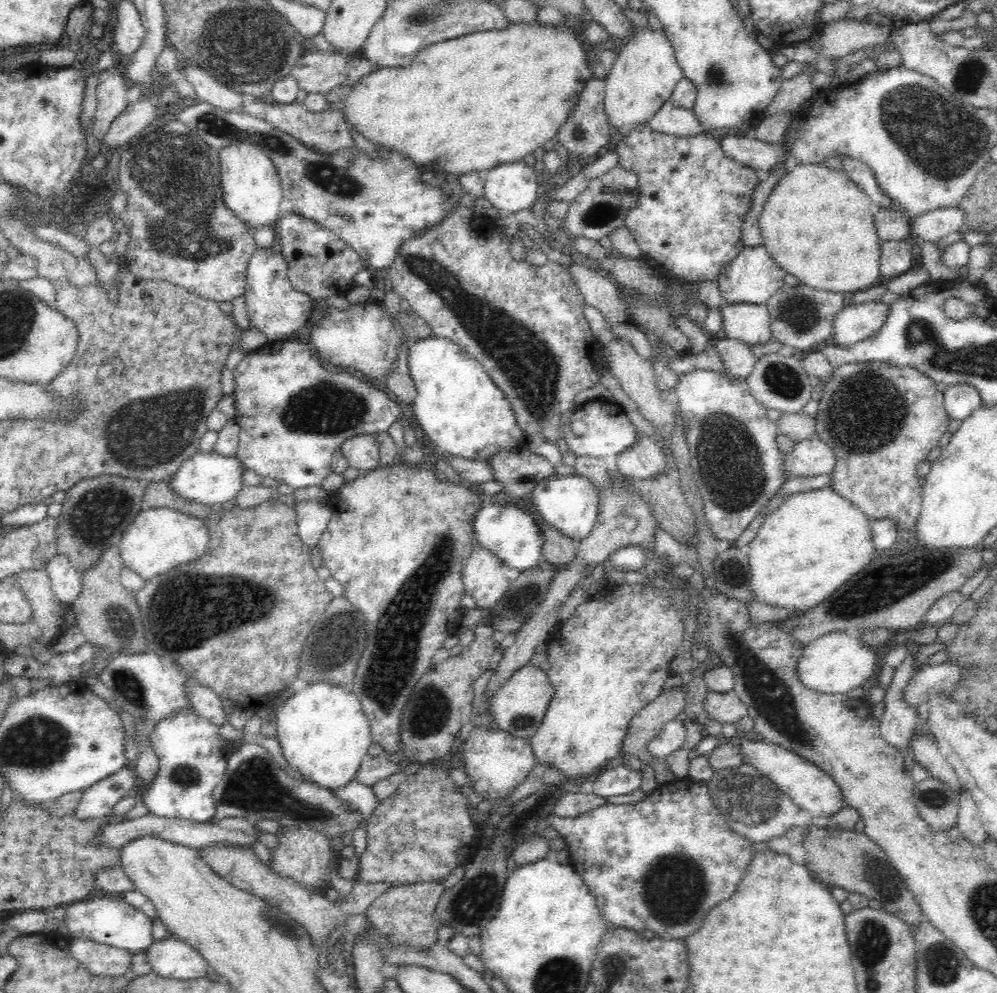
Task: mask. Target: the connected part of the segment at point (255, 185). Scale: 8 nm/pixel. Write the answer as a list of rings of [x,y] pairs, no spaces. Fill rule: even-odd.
[[[246,141],[226,145],[219,150],[219,157],[221,187],[226,208],[251,230],[276,226],[280,218],[283,192],[282,181],[270,157],[264,155],[256,145]]]

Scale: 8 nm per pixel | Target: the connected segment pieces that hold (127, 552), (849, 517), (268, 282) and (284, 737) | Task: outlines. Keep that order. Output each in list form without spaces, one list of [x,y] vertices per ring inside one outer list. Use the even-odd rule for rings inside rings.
[[[168,508],[140,510],[128,524],[119,545],[122,566],[138,573],[144,582],[168,572],[180,564],[188,564],[205,554],[209,546],[204,519]]]
[[[830,486],[788,495],[778,508],[768,512],[756,538],[746,547],[752,599],[772,607],[785,608],[790,614],[820,604],[826,596],[830,596],[836,588],[840,588],[851,576],[858,574],[876,558],[869,523],[864,511],[838,495]]]
[[[273,247],[255,250],[248,264],[245,295],[250,323],[266,336],[267,341],[287,340],[314,314],[314,299],[292,287],[288,279],[288,264],[282,253],[277,253]]]
[[[329,680],[300,683],[297,686],[296,692],[282,703],[277,713],[277,734],[288,764],[298,768],[303,775],[322,788],[342,788],[353,781],[373,743],[371,728],[367,716],[363,713],[360,699],[352,690],[347,691],[343,686]]]

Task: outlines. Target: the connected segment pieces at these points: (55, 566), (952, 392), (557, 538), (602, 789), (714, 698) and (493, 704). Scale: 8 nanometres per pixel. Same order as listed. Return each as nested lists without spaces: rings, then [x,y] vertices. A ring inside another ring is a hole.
[[[56,554],[46,565],[49,581],[55,595],[66,606],[72,606],[82,590],[82,577],[79,570],[70,563],[66,554]]]
[[[968,384],[950,385],[944,392],[944,405],[950,420],[963,421],[981,407],[981,397]]]
[[[543,523],[539,524],[542,533],[543,546],[541,549],[541,560],[555,566],[562,566],[570,560],[574,560],[577,550],[577,542],[564,536],[559,530]]]
[[[623,765],[612,770],[606,770],[596,780],[593,780],[592,793],[604,798],[630,794],[641,788],[641,773],[641,771],[636,772],[636,770],[630,770]]]
[[[733,690],[725,693],[710,692],[705,696],[704,708],[709,720],[717,720],[729,727],[747,715],[747,708]]]
[[[528,664],[514,672],[494,694],[486,696],[486,709],[492,715],[495,728],[509,732],[511,736],[528,739],[540,728],[552,696],[554,687],[548,683],[546,673]]]

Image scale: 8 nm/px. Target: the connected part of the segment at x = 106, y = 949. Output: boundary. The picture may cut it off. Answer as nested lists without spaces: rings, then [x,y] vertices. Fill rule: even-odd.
[[[72,937],[68,946],[74,958],[92,974],[102,976],[128,975],[128,968],[132,964],[132,952],[129,950],[76,937]]]

